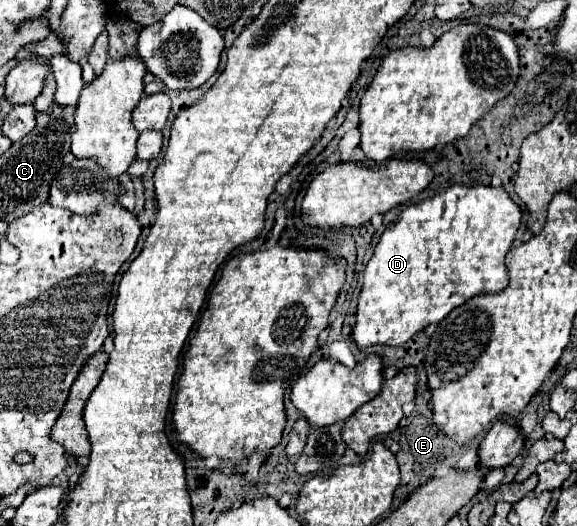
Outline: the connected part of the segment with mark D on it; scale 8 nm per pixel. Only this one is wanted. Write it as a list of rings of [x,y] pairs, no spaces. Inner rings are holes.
[[[453,185],[433,199],[409,205],[405,211],[401,211],[397,223],[387,225],[365,269],[363,289],[359,293],[359,305],[355,313],[357,323],[353,327],[353,341],[357,347],[399,347],[425,327],[443,321],[455,307],[463,305],[471,297],[503,291],[509,283],[505,255],[511,249],[519,225],[521,209],[513,203],[503,187],[491,185]]]

